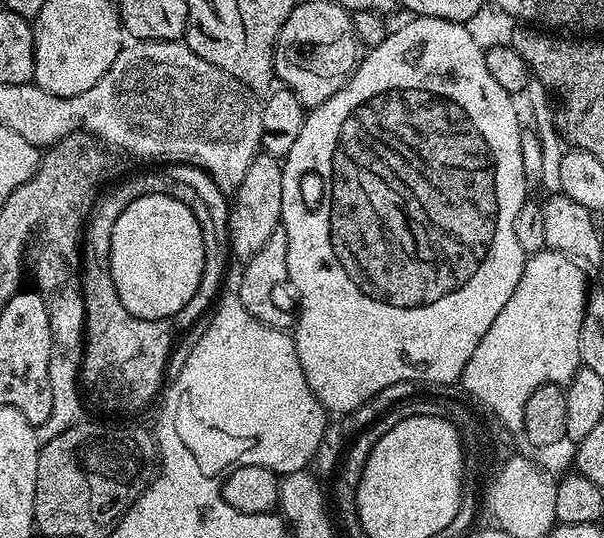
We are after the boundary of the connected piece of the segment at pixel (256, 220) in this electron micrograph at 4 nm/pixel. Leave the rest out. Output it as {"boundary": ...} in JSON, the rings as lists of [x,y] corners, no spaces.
{"boundary":[[[262,152],[252,160],[248,173],[238,185],[234,198],[234,211],[228,217],[230,249],[235,259],[249,260],[280,228],[282,220],[282,162]]]}

